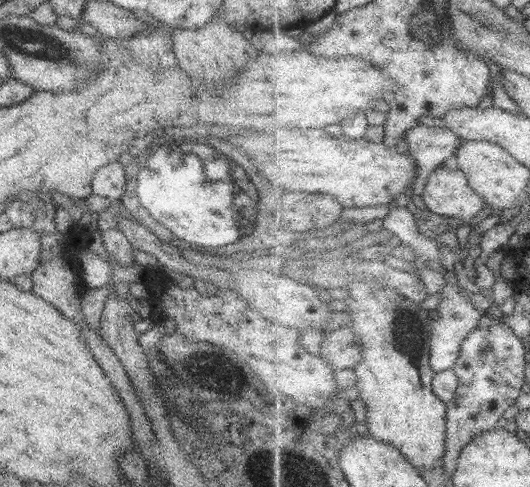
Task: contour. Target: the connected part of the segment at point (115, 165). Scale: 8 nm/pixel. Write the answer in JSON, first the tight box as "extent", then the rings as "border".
{"extent":[91,161,125,199],"border":[[[118,161],[99,167],[93,175],[91,194],[108,199],[121,199],[125,193],[124,166]]]}

